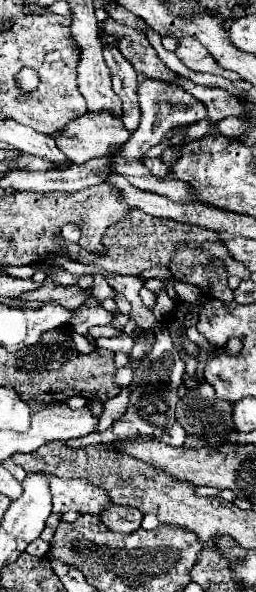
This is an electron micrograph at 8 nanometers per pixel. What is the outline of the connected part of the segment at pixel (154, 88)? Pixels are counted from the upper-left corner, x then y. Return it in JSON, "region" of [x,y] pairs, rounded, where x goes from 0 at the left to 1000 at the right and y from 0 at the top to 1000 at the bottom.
{"region":[[[559,135],[543,142],[543,172],[551,172],[551,209],[535,216],[535,223],[520,223],[512,236],[480,247],[473,257],[449,257],[480,267],[512,267],[512,270],[551,270],[566,264],[566,257],[621,243],[629,233],[684,213],[707,209],[754,209],[777,203],[809,203],[809,182],[793,172],[777,172],[770,166],[754,166],[738,155],[723,155],[699,142],[676,139],[629,139],[629,135]]]}

